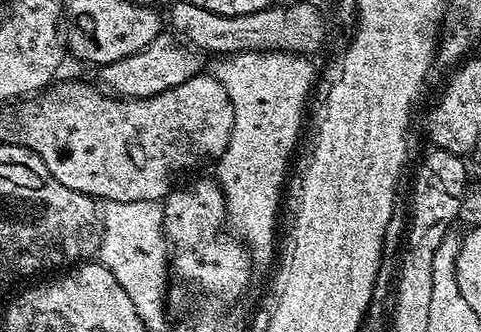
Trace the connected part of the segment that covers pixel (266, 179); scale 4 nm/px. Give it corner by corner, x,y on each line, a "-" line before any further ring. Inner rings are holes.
244,50
215,62
213,77
228,92
234,113
230,143
216,162
216,181
226,197
226,217
233,233
246,243
251,263
255,267
266,266
274,258
278,201
282,198
290,153
298,142
302,109
314,82
313,61
284,50

